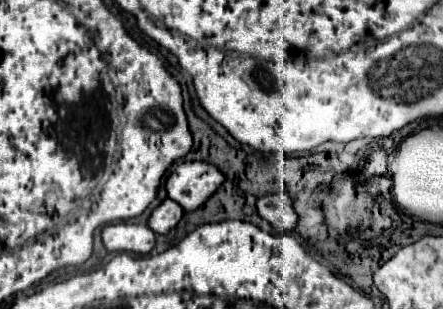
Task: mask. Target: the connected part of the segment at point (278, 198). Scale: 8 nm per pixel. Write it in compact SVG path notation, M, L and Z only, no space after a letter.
M285 192L261 196L257 200L257 212L261 218L269 220L279 234L295 228L295 224L297 224L297 214L293 210L291 198Z

